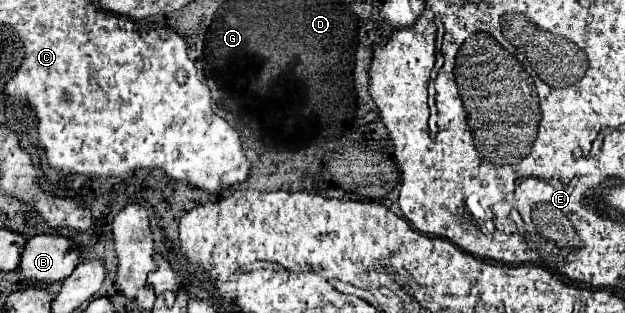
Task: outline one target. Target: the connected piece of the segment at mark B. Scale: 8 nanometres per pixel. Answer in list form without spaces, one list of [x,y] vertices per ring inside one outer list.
[[[36,235],[20,253],[18,273],[28,285],[50,285],[66,279],[78,265],[78,251],[66,237]]]

